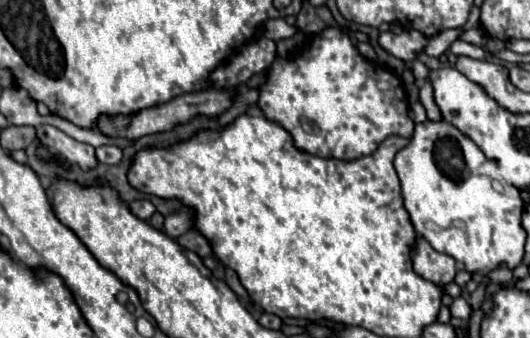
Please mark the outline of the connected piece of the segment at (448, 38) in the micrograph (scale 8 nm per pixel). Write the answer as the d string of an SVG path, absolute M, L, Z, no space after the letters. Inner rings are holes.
M448 29L448 31L442 31L440 35L432 37L428 41L428 47L426 47L426 55L430 57L440 57L444 51L448 51L448 47L458 39L458 33L460 29Z

